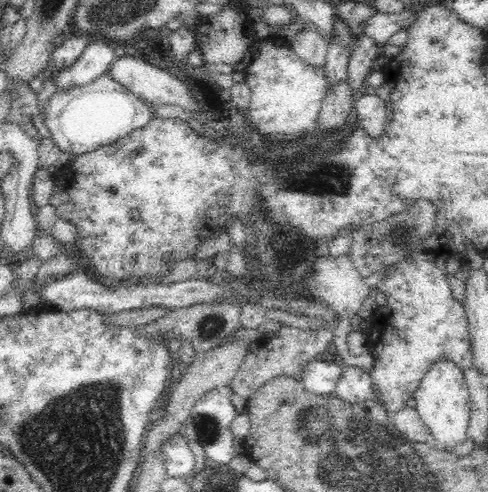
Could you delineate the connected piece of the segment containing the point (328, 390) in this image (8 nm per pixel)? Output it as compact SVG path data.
M314 358L304 366L302 383L305 388L320 396L333 395L344 366L345 364L339 360L323 361Z

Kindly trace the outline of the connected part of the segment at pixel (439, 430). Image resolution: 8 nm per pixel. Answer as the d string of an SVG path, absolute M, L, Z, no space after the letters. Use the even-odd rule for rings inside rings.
M440 358L432 362L415 392L415 410L429 429L431 441L448 453L454 453L456 446L469 437L470 393L463 372L464 370L458 368L455 362Z

